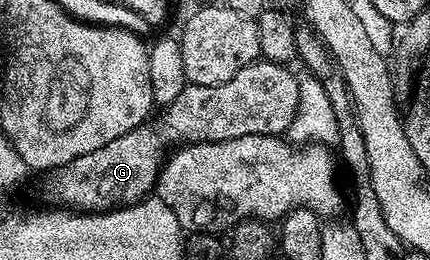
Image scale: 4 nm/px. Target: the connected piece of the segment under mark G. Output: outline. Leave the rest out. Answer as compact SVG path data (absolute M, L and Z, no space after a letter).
M260 59L249 67L241 67L241 71L237 71L237 75L229 79L229 83L213 87L184 84L183 90L170 98L171 106L159 118L156 116L150 123L138 125L133 131L105 143L105 147L89 151L89 155L77 155L77 159L69 163L56 165L44 176L47 178L43 181L43 189L55 200L52 202L56 206L80 213L106 213L108 209L120 209L123 205L137 203L156 188L159 174L169 153L167 145L179 147L184 143L196 141L228 141L241 135L277 137L286 134L293 123L293 115L297 115L299 98L299 77L291 74L291 71L286 65Z

